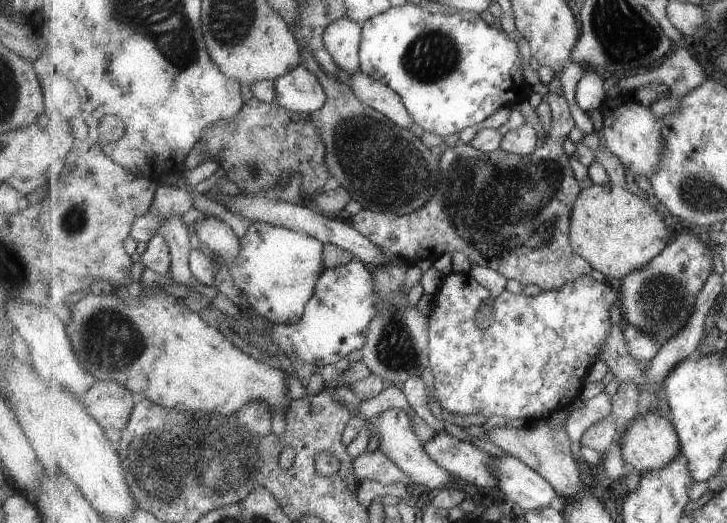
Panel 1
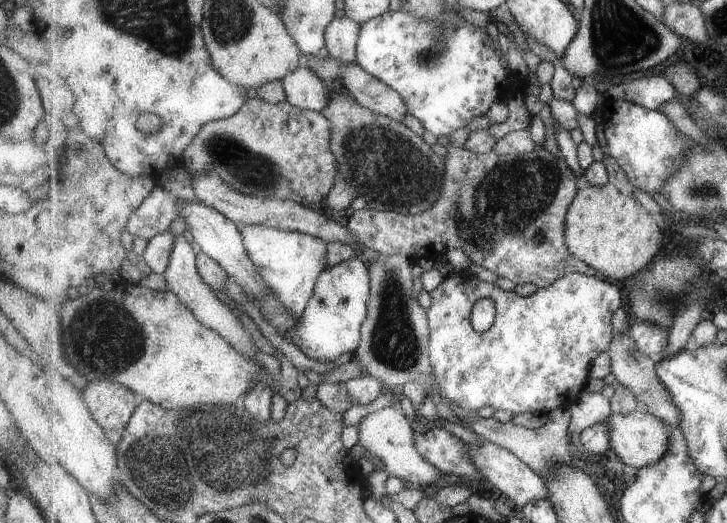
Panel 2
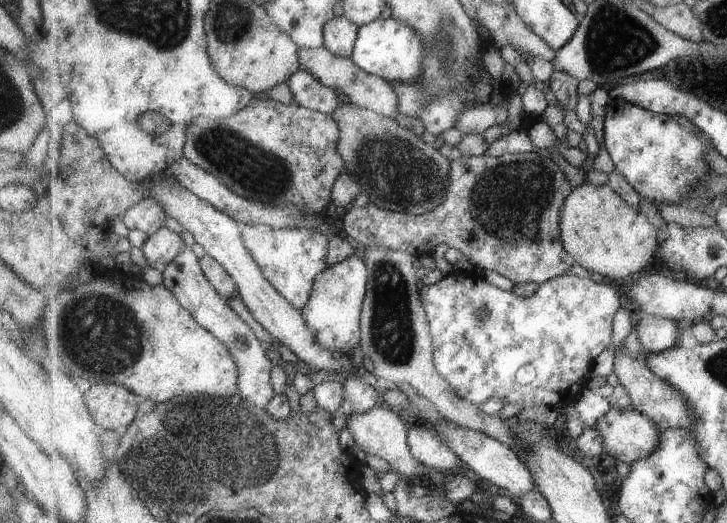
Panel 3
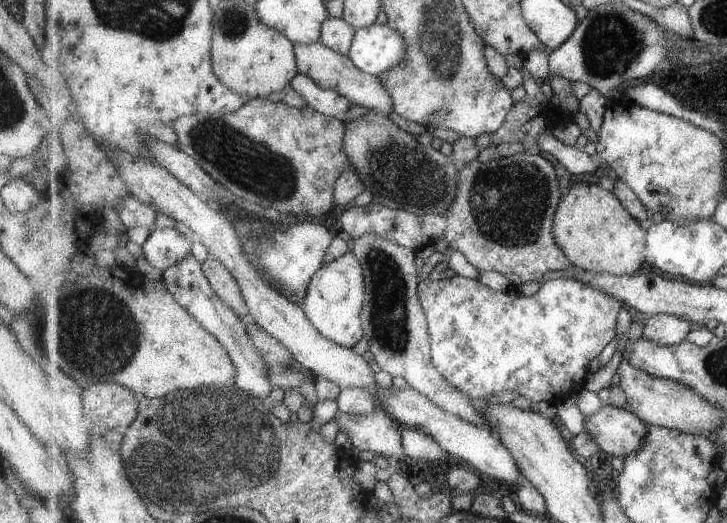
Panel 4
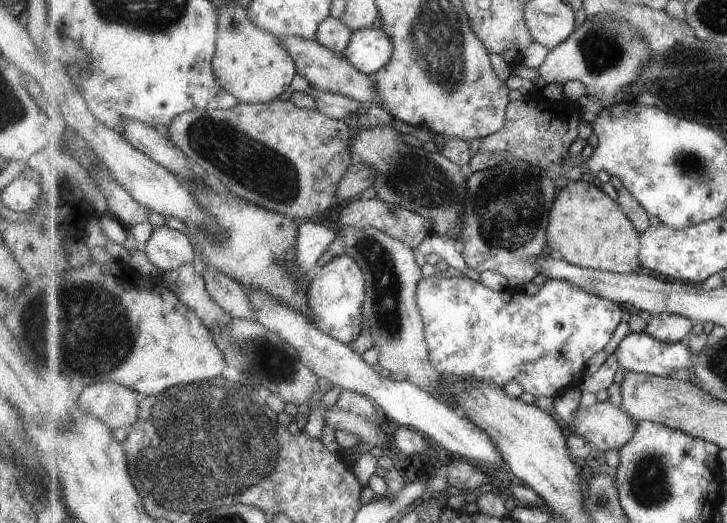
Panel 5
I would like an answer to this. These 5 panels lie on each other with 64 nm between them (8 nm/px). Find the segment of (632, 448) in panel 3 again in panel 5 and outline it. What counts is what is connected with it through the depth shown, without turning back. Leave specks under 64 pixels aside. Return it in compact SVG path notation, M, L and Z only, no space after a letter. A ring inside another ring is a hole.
M599 402L592 408L580 406L570 427L587 442L607 452L621 451L634 440L638 424L624 409Z

